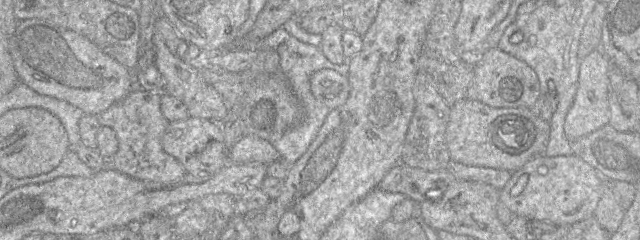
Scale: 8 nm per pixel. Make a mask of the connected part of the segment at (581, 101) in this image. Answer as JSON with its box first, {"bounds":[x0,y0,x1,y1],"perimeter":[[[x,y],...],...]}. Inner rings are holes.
{"bounds":[564,50,610,141],"perimeter":[[[601,50],[592,51],[580,61],[576,94],[564,122],[564,132],[569,141],[574,141],[608,125],[610,120],[608,103],[610,93],[609,63]]]}

